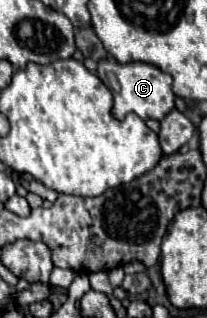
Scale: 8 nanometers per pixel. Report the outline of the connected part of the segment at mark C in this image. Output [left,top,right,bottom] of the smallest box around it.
[97,58,175,120]

